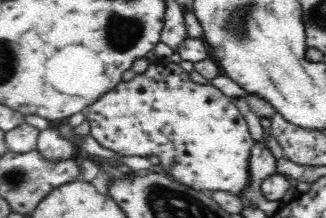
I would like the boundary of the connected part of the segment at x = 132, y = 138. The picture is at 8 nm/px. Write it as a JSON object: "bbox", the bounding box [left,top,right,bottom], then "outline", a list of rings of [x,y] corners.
{"bbox":[85,60,255,196],"outline":[[[162,60],[157,63],[149,65],[148,69],[140,75],[134,76],[129,81],[121,81],[118,85],[115,85],[114,89],[110,89],[108,93],[104,93],[100,99],[94,101],[92,105],[89,105],[85,109],[85,117],[88,123],[91,125],[91,136],[102,146],[110,151],[113,151],[118,155],[139,155],[140,157],[150,157],[150,155],[156,155],[161,161],[162,171],[174,177],[176,181],[192,187],[192,189],[198,191],[208,191],[208,192],[230,192],[237,196],[240,195],[247,186],[249,182],[249,161],[252,145],[255,143],[250,136],[249,127],[244,117],[244,114],[240,112],[240,109],[236,107],[236,104],[231,98],[224,95],[220,89],[213,86],[211,83],[199,84],[196,83],[192,78],[190,78],[189,73],[186,73],[180,65],[176,65],[174,62],[168,60]]]}

